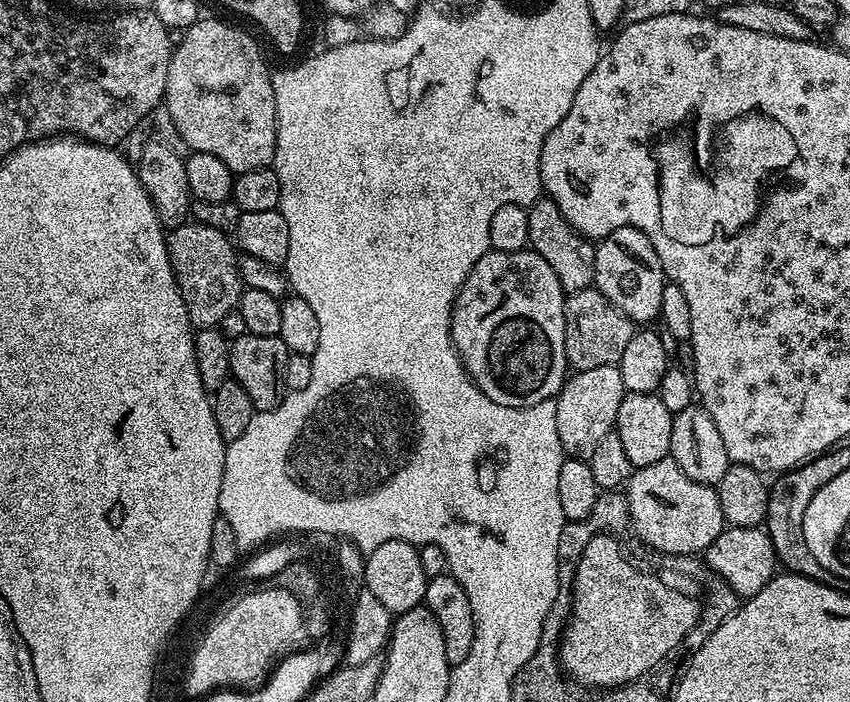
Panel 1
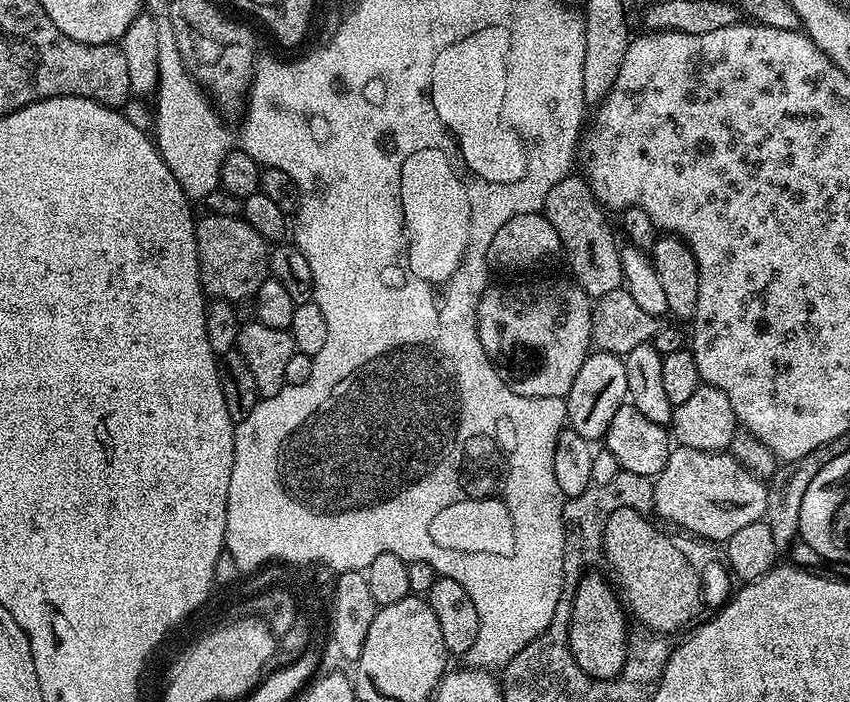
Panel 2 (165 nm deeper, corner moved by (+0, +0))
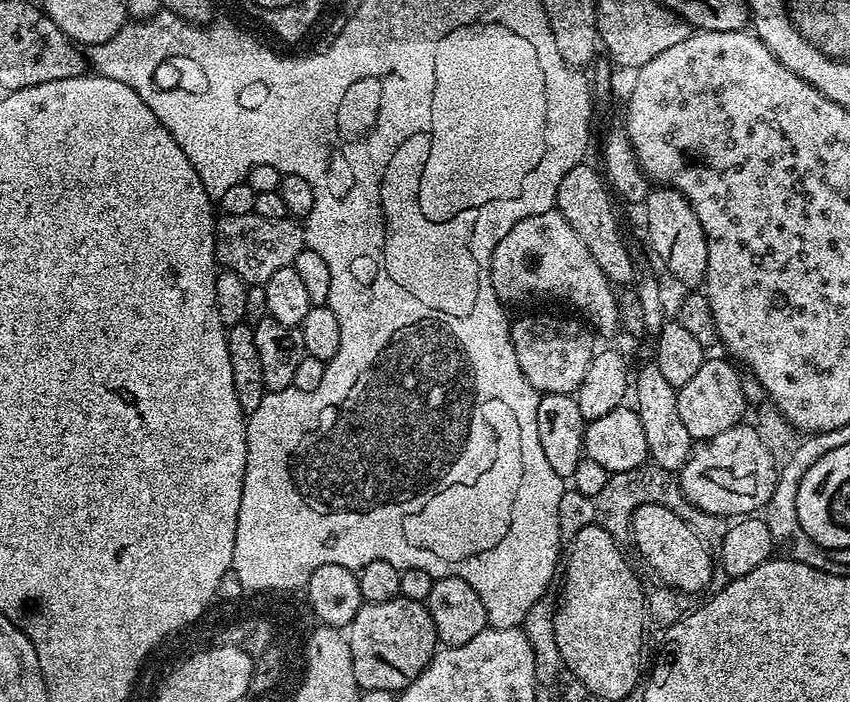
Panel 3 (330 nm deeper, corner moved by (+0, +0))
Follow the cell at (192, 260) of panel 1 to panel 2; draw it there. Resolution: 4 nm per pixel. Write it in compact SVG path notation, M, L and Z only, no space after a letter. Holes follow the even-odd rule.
M204 214L196 220L196 253L200 263L200 284L212 300L228 300L236 303L239 300L251 299L258 286L269 277L268 254L269 241L262 238L243 217Z

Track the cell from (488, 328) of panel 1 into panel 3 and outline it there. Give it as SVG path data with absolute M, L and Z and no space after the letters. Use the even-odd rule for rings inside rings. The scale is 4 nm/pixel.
M524 316L511 321L512 345L514 354L518 354L518 366L537 392L574 394L582 386L582 378L586 378L594 355L593 333L576 320L567 320L564 316Z

